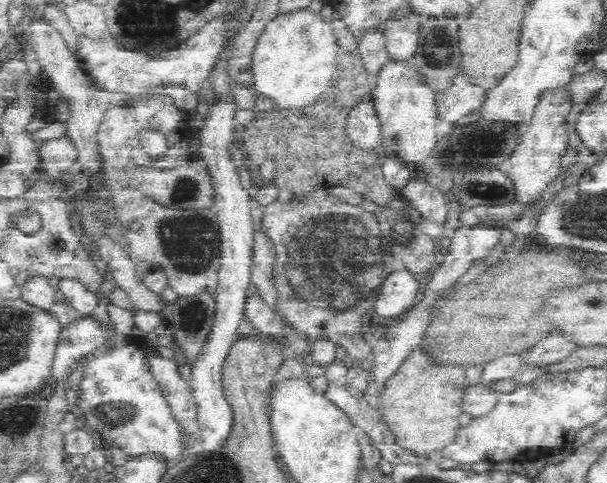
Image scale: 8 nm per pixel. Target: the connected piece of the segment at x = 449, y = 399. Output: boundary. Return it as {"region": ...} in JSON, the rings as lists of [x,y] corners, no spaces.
{"region":[[[414,350],[402,368],[387,382],[380,394],[379,413],[394,436],[396,445],[412,455],[430,460],[442,456],[443,451],[457,438],[464,396],[464,368],[462,366],[426,366],[426,358]]]}

